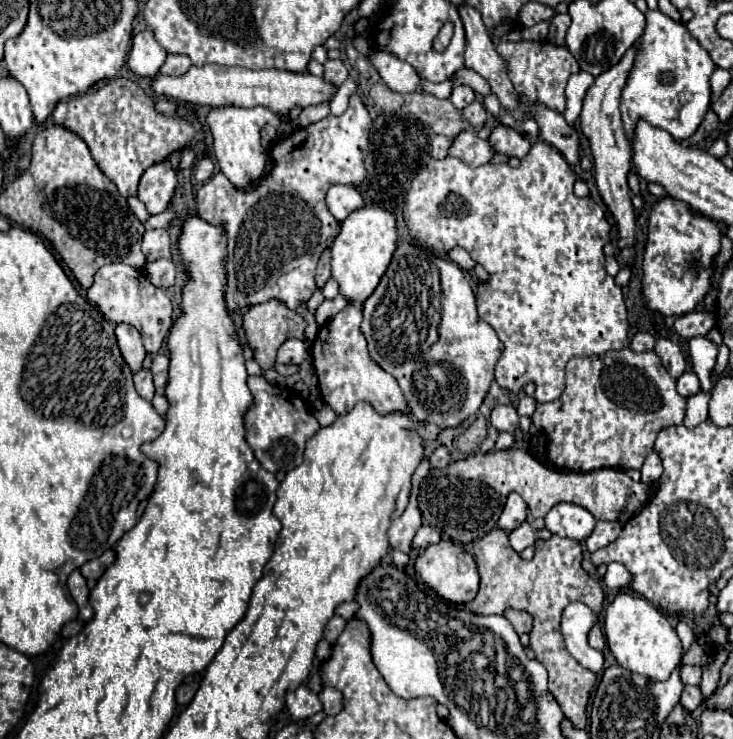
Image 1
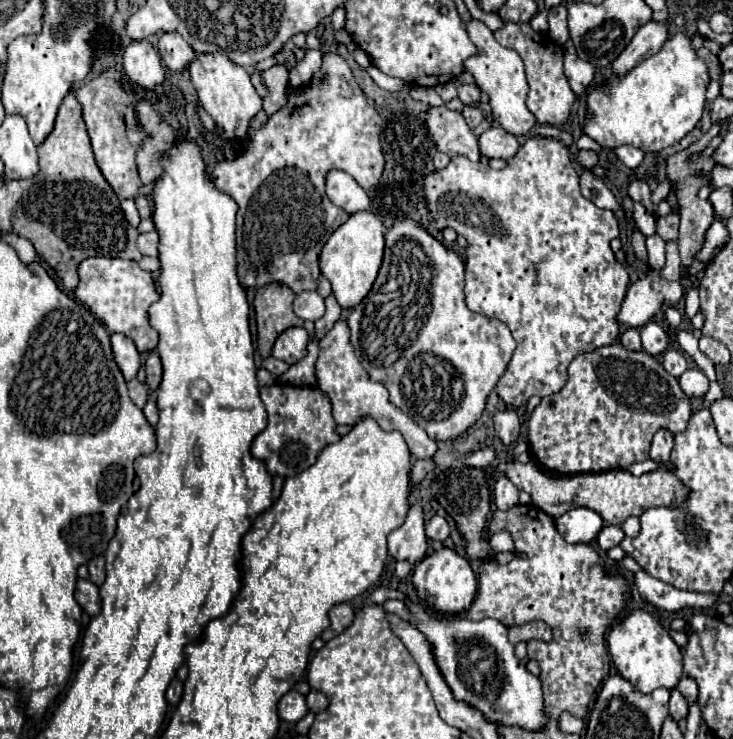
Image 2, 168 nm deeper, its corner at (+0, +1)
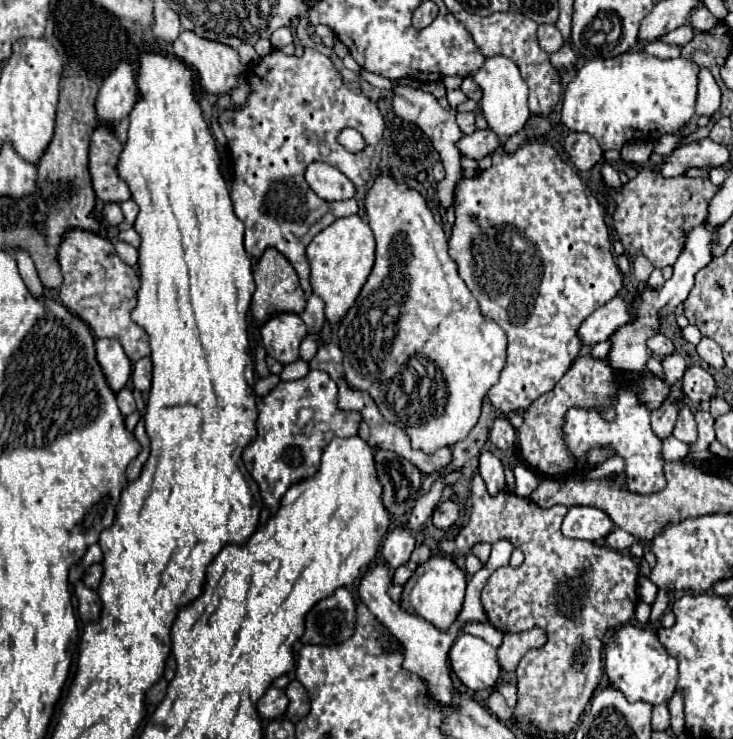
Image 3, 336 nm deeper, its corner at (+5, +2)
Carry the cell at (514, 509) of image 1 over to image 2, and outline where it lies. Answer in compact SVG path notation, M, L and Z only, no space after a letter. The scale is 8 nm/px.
M498 476L494 480L492 494L494 494L494 502L498 510L508 510L518 504L518 488L506 476Z

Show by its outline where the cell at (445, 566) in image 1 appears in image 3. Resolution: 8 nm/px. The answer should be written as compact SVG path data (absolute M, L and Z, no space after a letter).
M443 555L431 557L429 561L421 563L417 567L417 571L413 573L413 577L405 583L403 597L401 597L401 607L407 613L415 613L415 615L423 617L425 621L433 623L437 629L445 631L457 619L457 615L463 607L465 585L467 585L465 573L451 559L447 559Z

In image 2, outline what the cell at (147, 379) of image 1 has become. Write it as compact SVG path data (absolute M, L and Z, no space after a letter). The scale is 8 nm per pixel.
M136 378L128 382L128 394L130 394L130 400L138 406L138 408L144 408L146 400L148 400L148 392L146 392L146 386L140 384Z

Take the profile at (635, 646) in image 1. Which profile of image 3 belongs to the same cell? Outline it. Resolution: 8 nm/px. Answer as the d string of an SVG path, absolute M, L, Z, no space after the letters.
M623 625L605 645L605 673L611 685L629 701L647 701L651 705L667 703L677 687L677 659L659 643L657 633L639 625Z

